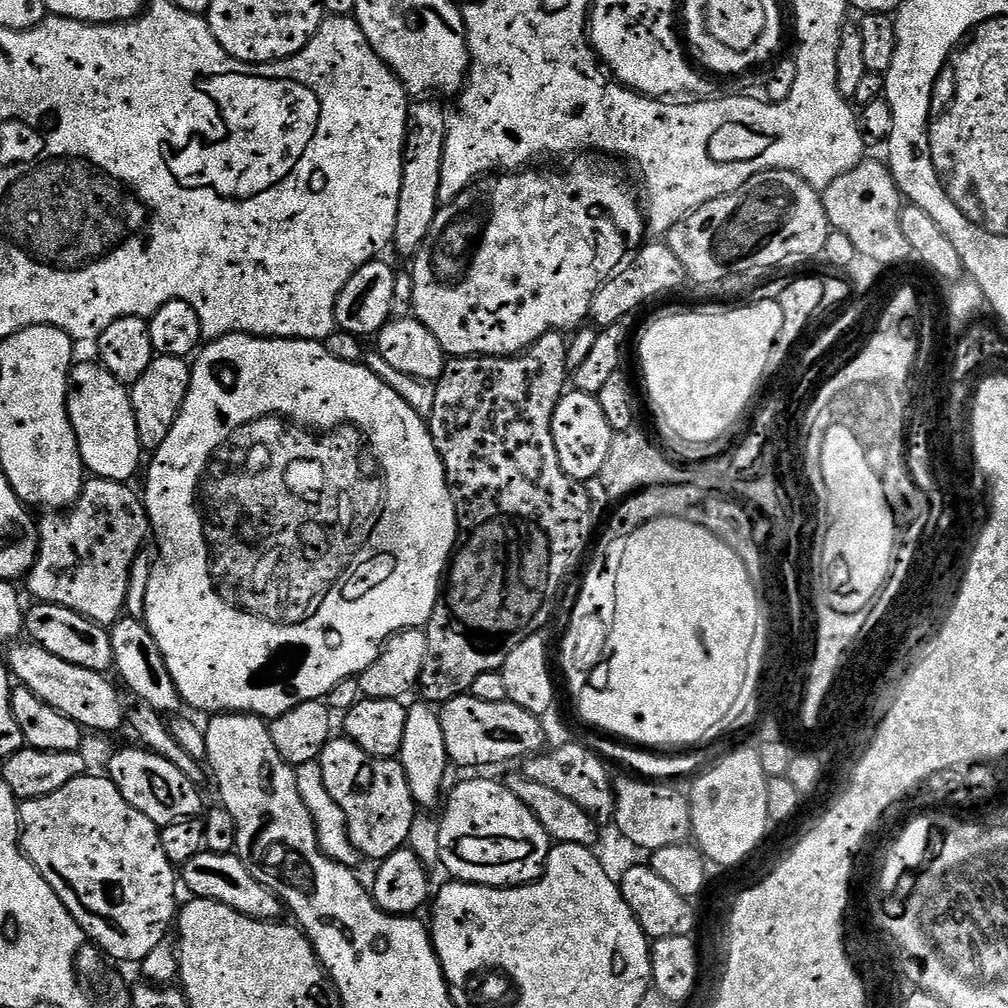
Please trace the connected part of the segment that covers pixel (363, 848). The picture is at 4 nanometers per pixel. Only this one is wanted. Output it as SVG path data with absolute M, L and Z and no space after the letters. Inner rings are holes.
M333 738L322 750L318 763L326 790L342 806L350 838L365 861L379 862L408 844L418 806L410 794L399 759L371 756L353 740Z

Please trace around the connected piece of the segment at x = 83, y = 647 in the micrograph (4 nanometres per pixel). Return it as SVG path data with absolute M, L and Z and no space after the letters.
M36 602L31 606L33 608L26 612L26 632L32 635L29 636L31 643L54 654L54 658L62 658L62 662L70 662L86 670L107 673L113 667L112 637L105 625L95 624L90 618L57 604Z

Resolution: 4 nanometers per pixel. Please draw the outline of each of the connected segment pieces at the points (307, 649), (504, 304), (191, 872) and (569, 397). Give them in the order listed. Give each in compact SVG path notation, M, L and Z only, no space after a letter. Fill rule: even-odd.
M244 332L226 334L217 340L207 341L195 353L191 361L192 377L190 390L186 394L184 404L176 413L176 421L166 434L166 442L158 446L151 453L152 465L148 468L148 481L142 487L142 499L148 508L148 522L151 535L156 536L156 565L148 576L148 585L144 588L144 613L142 619L147 624L150 634L154 634L154 642L158 642L158 650L162 650L162 658L170 670L170 678L174 678L174 686L178 686L178 694L185 705L197 708L207 714L223 714L225 712L247 712L261 718L275 718L286 714L286 710L294 710L307 700L324 700L334 686L343 680L359 677L361 672L378 658L381 648L387 644L389 638L398 632L405 632L408 628L424 628L436 615L436 606L442 596L442 581L446 576L446 569L456 550L456 503L452 497L452 489L448 487L448 475L444 469L442 458L434 446L432 431L428 429L425 417L419 416L397 394L385 380L378 378L369 370L367 363L342 362L326 350L323 342L318 340L282 340L267 336L248 336Z
M580 154L573 160L576 161L561 172L512 170L507 174L489 174L477 179L465 192L458 193L453 200L441 203L437 208L434 223L430 225L430 234L426 234L426 242L422 242L411 261L413 264L412 268L410 267L410 275L414 286L412 311L415 319L421 320L426 330L430 330L434 338L438 338L449 357L515 356L538 342L542 334L567 333L581 327L589 319L594 294L611 278L612 273L629 259L630 254L635 253L645 243L646 216L642 211L641 201L640 204L636 201L636 196L624 177L625 165L608 154Z
M209 850L194 854L190 862L182 865L182 884L192 891L193 897L201 900L217 900L242 914L252 916L256 920L279 921L280 915L285 915L286 909L279 898L262 882L250 874L248 865L243 864L240 857L232 852L214 853Z
M575 390L565 391L554 410L552 433L554 450L558 450L558 462L562 470L575 480L595 481L602 470L602 462L606 462L606 454L610 454L614 435L610 422L606 422L599 396Z

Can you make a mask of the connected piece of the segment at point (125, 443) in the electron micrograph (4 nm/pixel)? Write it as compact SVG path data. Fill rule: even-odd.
M99 362L77 363L73 367L68 385L68 417L78 438L85 469L102 480L131 481L142 457L138 422L134 418L129 389L114 378L110 369Z

